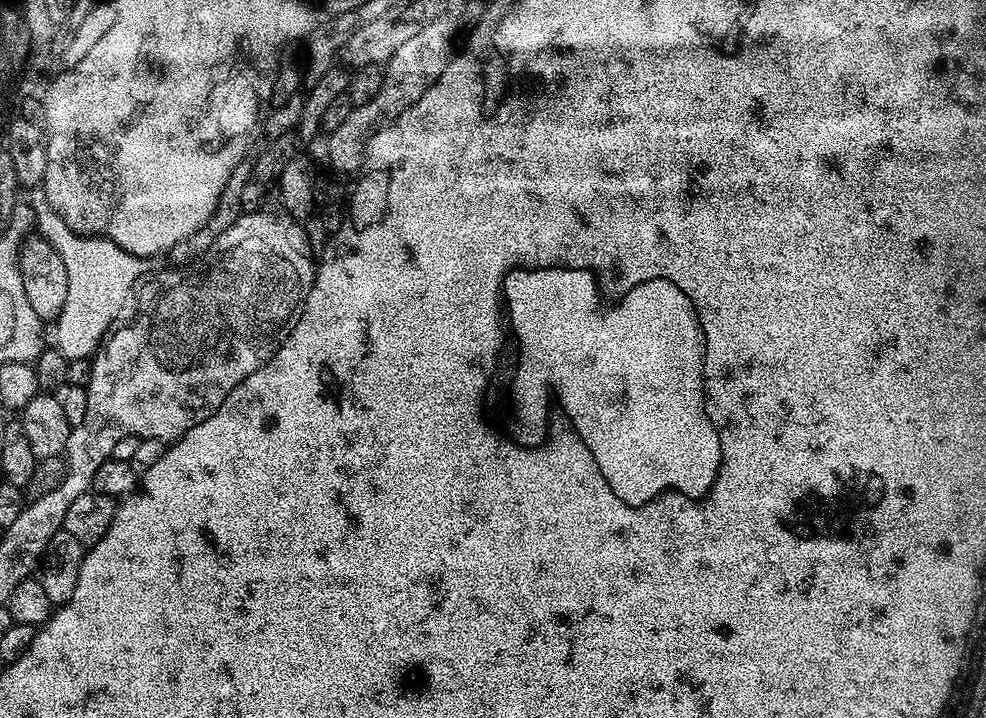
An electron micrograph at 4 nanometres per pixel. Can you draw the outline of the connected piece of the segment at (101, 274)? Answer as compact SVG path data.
M47 202L40 204L36 210L35 231L52 243L52 248L59 254L66 274L65 302L60 315L54 321L55 347L68 361L86 359L101 347L109 331L108 323L111 322L112 316L123 310L132 283L142 279L151 270L153 261L131 256L113 240L105 240L103 236L84 236L80 232L70 230Z

